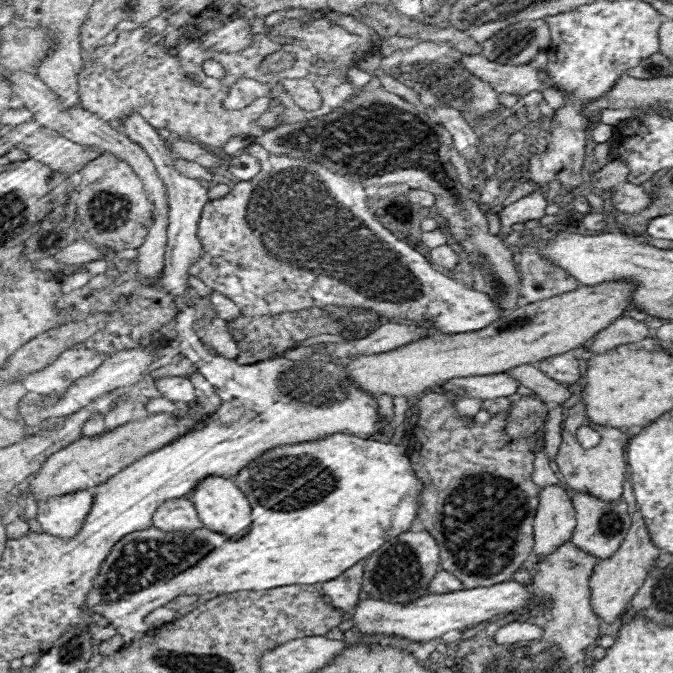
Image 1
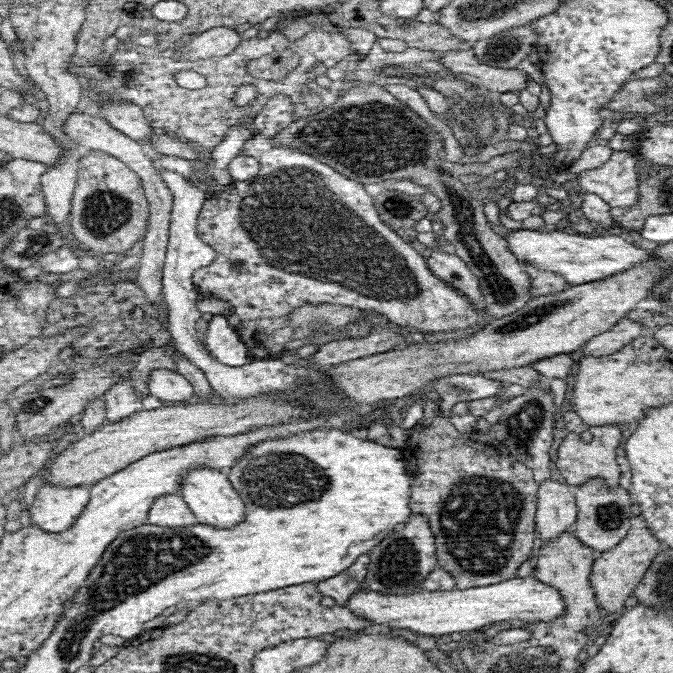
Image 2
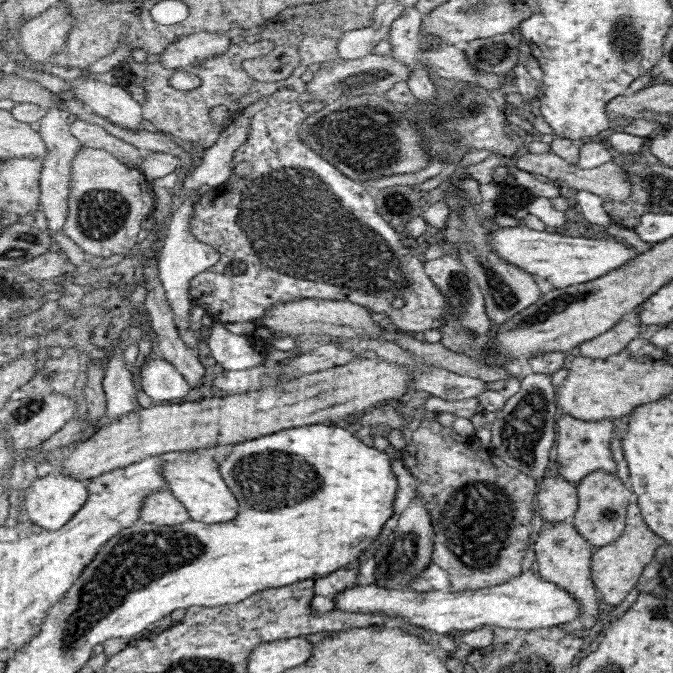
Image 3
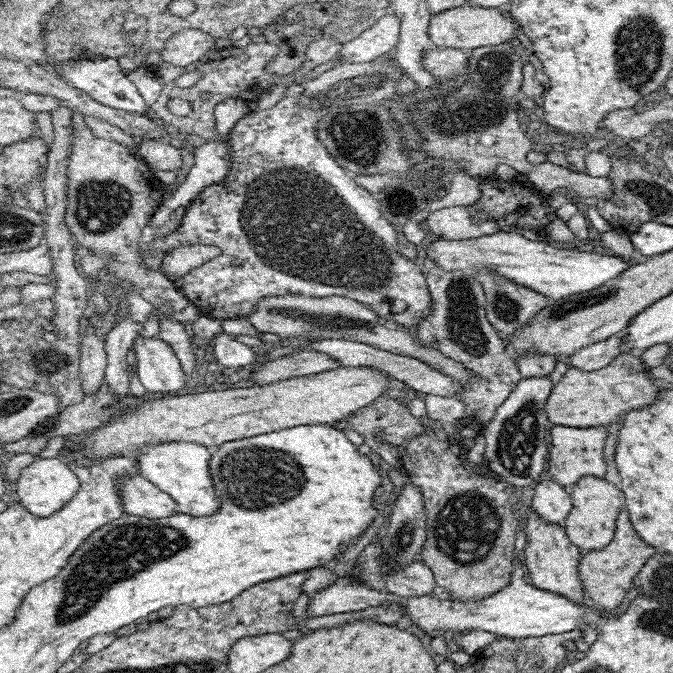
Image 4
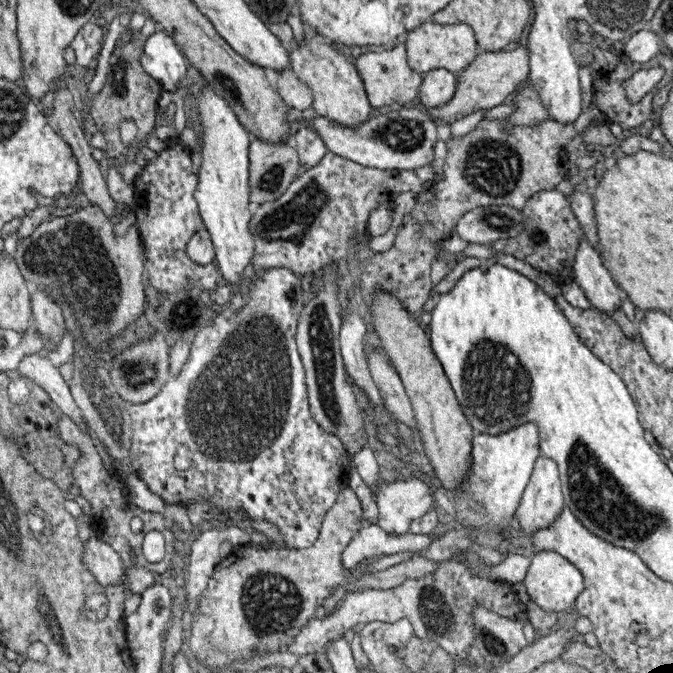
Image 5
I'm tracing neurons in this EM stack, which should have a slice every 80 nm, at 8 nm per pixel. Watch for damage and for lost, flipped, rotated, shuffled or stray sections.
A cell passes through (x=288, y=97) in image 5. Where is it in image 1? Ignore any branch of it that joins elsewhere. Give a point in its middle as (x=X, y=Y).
(x=624, y=330)

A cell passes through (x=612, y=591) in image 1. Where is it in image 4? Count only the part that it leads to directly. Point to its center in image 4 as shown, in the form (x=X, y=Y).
(x=606, y=576)

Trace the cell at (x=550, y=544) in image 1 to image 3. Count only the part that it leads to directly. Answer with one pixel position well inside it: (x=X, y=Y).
(x=557, y=500)

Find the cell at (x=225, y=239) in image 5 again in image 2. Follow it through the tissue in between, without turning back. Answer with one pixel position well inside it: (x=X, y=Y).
(x=579, y=261)

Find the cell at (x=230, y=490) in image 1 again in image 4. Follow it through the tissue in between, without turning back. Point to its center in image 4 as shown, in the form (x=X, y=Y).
(x=184, y=470)

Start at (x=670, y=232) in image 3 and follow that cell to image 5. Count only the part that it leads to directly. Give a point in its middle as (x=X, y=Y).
(x=162, y=60)

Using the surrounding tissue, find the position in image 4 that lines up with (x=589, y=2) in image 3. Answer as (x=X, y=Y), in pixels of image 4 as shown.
(x=602, y=12)

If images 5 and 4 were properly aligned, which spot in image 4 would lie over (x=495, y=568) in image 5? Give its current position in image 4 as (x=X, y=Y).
(x=73, y=433)

